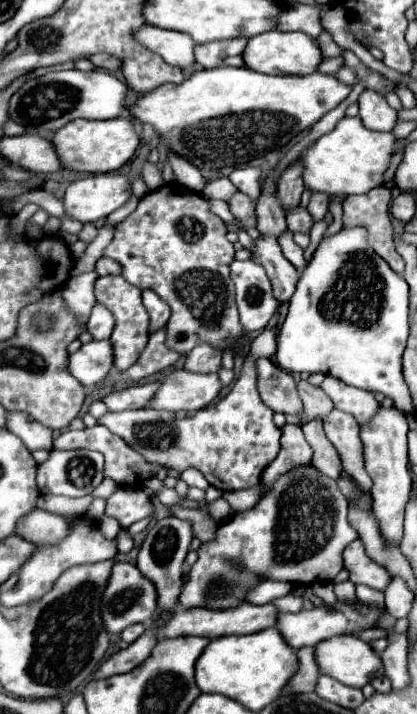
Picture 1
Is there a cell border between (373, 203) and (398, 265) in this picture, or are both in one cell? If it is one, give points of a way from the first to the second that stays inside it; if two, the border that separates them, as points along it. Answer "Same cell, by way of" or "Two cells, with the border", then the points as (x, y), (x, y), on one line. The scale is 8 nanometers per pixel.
Same cell, by way of (386, 235)

